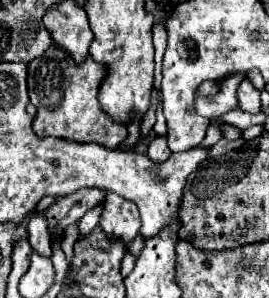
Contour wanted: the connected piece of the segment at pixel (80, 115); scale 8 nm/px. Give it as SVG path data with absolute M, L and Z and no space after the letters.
M51 46L43 56L29 62L29 100L37 108L33 120L33 130L37 136L53 136L61 140L73 140L79 144L101 144L103 148L117 150L121 148L127 128L113 122L99 106L97 90L105 76L105 68L97 64L91 56L77 66L63 50Z

